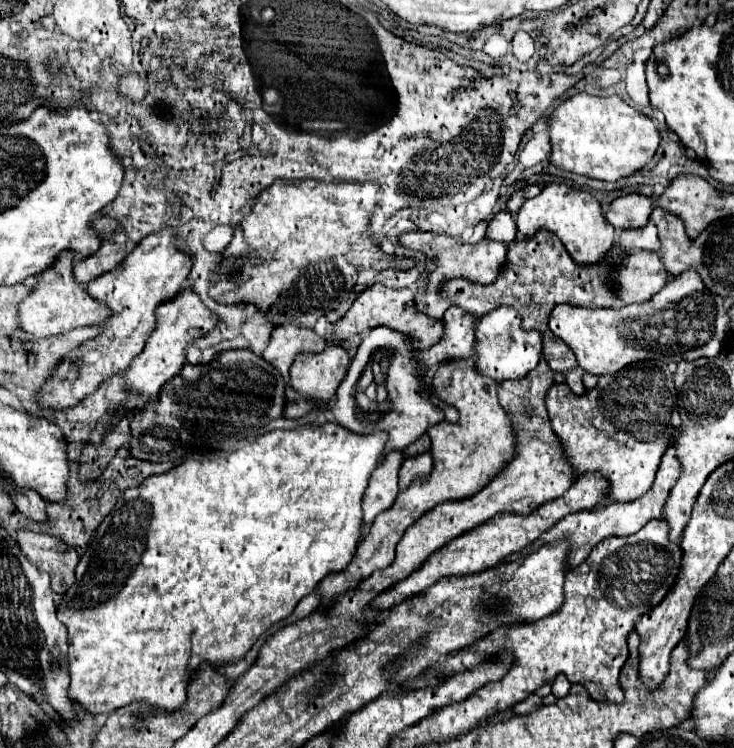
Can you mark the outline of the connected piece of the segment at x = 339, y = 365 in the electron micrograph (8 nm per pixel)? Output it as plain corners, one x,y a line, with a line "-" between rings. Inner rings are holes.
327,345
321,353
299,353
291,365
291,387
307,399
329,403
347,365
349,355
341,345

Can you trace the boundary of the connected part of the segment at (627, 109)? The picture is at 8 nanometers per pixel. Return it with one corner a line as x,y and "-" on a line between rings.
573,95
551,113
549,133
553,145
551,163
555,167
603,181
617,181
643,169
661,143
661,131
653,119
627,105
619,95

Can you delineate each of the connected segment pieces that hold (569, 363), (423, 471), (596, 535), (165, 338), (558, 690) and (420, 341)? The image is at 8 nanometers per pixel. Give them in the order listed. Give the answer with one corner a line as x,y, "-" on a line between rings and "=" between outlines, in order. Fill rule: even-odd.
539,229
533,237
521,237
521,241
515,239
509,243
507,265
495,283
479,285
459,277
447,281
443,293
447,293
451,303
469,311
475,317
483,317
485,313
501,305
513,305
523,317
523,329
537,329
543,333
543,351
549,367
557,373
565,373
577,369
579,363
567,343
551,333
549,315
557,303
571,303
579,307
615,307
619,303
619,297
617,291
611,287
609,277
617,273
617,267
623,257
627,257
627,253
623,249
617,249
617,261
607,255
599,263
579,265
575,263
575,259
571,259
559,237
555,237
555,233
=
419,453
403,461
399,469
399,491
405,491
413,479
421,479
433,471
433,457
431,453
=
667,451
661,459
657,477
653,487
639,499
635,501
627,501
627,503
607,503
607,505
599,505
595,509
583,509
577,513
571,513
567,517
563,517
563,521
559,521
559,525
555,525
555,529
547,531
547,535
539,537
539,541
535,541
535,545
543,545
543,541
555,541
555,537
571,537
571,541
575,541
575,557
571,557
571,567
577,567
581,561
587,559
587,555
591,553
591,549
605,537
611,535
633,535
637,533
647,521
651,519
659,519
663,515
663,507
669,499
669,491
675,485
675,481
681,475
681,465
679,459
675,457
673,451
=
191,289
185,295
177,295
175,299
159,305
155,317
157,317
155,331
151,333
151,337
147,337
145,349
133,359
127,371
125,381
127,381
127,389
131,391
131,397
121,405
121,409
145,409
147,403
157,397
159,389
183,369
183,365
187,363
187,355
185,355
187,347
193,345
199,337
213,331
219,323
219,317
211,313
203,305
203,301
199,301
199,295
193,293
-
139,393
145,397
145,401
139,397
=
561,673
561,675
557,675
557,677
555,677
555,681
553,681
553,691
551,691
551,693
553,693
555,697
563,697
569,689
571,689
569,679
567,679
563,673
=
375,283
375,285
371,285
371,287
367,287
365,291
359,293
355,303
347,311
347,315
337,323
335,337
347,339
349,335
355,335
355,333
361,333
365,329
379,327
379,325
385,325
385,327
397,329
401,333
413,335
413,339
415,339
413,347
419,349
419,351
425,351
425,349
433,347
443,337
443,321
427,317
425,313
421,313
415,307
413,291
411,289
391,289
391,287
385,287
383,283

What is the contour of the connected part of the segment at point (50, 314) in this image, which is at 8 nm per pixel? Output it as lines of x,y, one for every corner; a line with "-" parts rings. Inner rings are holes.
67,251
67,253
61,253
59,261
55,261
51,269
43,271
31,297
23,299
19,305
19,317
21,317
23,331
27,331
33,337
49,337
57,333
67,333
75,327
103,323
105,319
111,317
111,309
99,299
91,297
89,291
75,279
73,265
75,265
75,253

